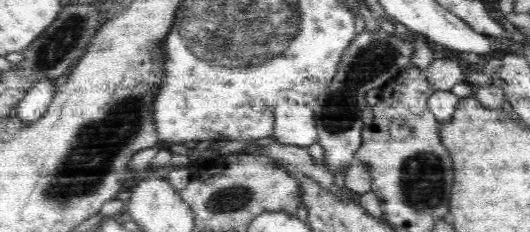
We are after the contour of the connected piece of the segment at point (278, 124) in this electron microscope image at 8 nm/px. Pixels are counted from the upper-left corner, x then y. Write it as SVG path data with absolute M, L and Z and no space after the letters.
M280 101L274 106L271 136L284 145L307 147L318 140L313 105Z

